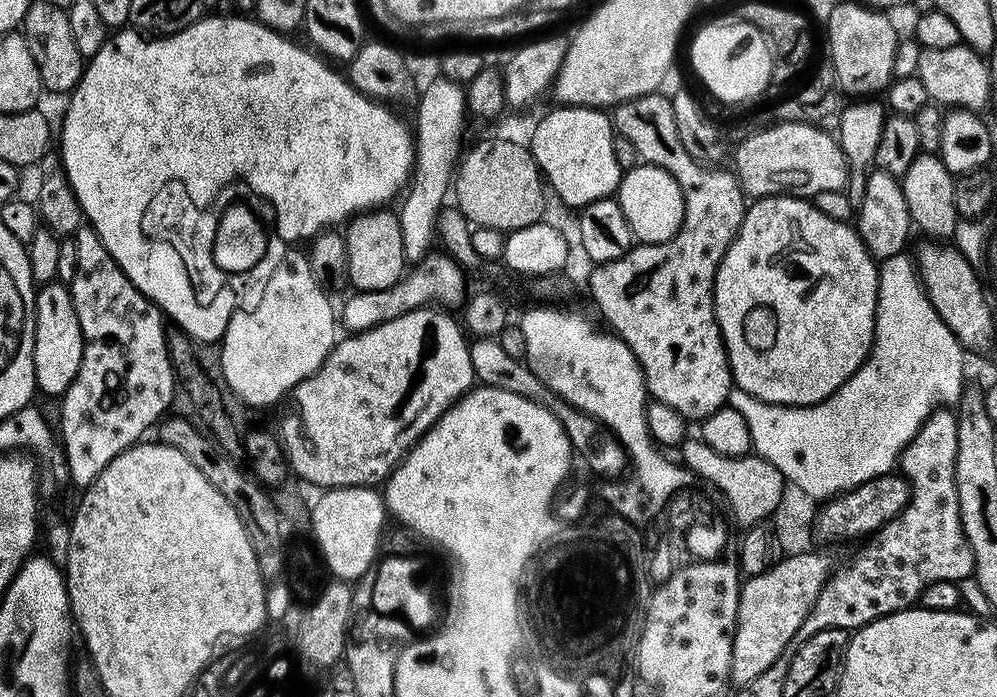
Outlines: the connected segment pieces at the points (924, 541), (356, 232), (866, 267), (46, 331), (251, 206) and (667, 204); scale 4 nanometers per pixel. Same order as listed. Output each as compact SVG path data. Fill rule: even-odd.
M943 406L937 407L932 415L925 420L924 425L920 427L919 432L916 433L911 444L904 449L902 453L902 475L907 480L908 485L912 487L912 498L909 500L907 506L901 510L898 516L888 521L883 528L875 533L872 545L869 546L865 552L860 552L848 564L848 569L845 572L837 571L831 575L825 582L824 587L820 592L820 597L816 600L816 604L812 608L812 612L806 618L804 625L797 630L795 639L803 642L811 638L814 634L818 634L818 630L826 630L827 628L843 628L845 630L855 630L862 628L864 625L869 624L870 621L877 620L884 616L889 616L895 612L900 612L903 608L911 608L919 601L920 595L931 583L938 582L939 580L951 580L961 582L969 579L974 572L974 554L968 545L968 539L964 537L964 527L962 526L960 507L958 506L958 494L956 490L956 455L958 454L958 416L955 411L947 412Z
M369 210L347 221L342 235L348 259L347 277L353 289L382 290L398 283L406 272L400 217L392 210Z
M761 196L747 205L742 226L732 239L722 262L716 271L716 281L712 297L716 321L724 339L724 349L728 355L728 365L732 371L732 383L745 393L745 397L761 400L763 404L783 404L785 406L811 406L820 404L836 393L859 368L865 367L876 340L876 307L878 306L878 286L880 269L862 242L860 233L851 223L830 218L822 214L811 199L802 196Z
M59 282L45 284L36 294L34 322L34 378L36 387L48 396L63 397L80 369L84 353L84 335L74 310L71 291Z
M242 176L224 180L223 183L212 186L212 190L228 205L223 208L218 218L213 240L211 237L210 259L217 269L227 275L244 273L262 260L270 237L269 231L266 232L260 222L260 215L266 212L261 198L263 193Z
M641 162L627 169L620 177L618 199L632 235L639 243L661 244L674 238L674 234L678 234L684 225L684 199L678 182L674 182L666 170L653 164Z

